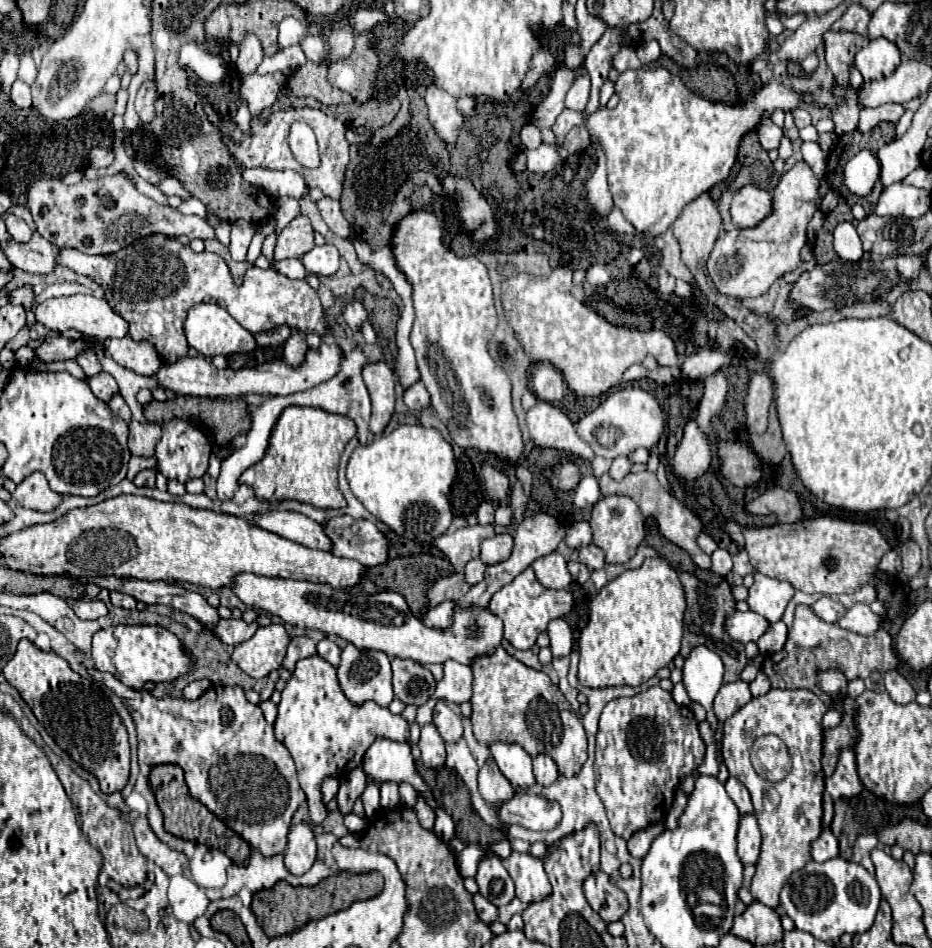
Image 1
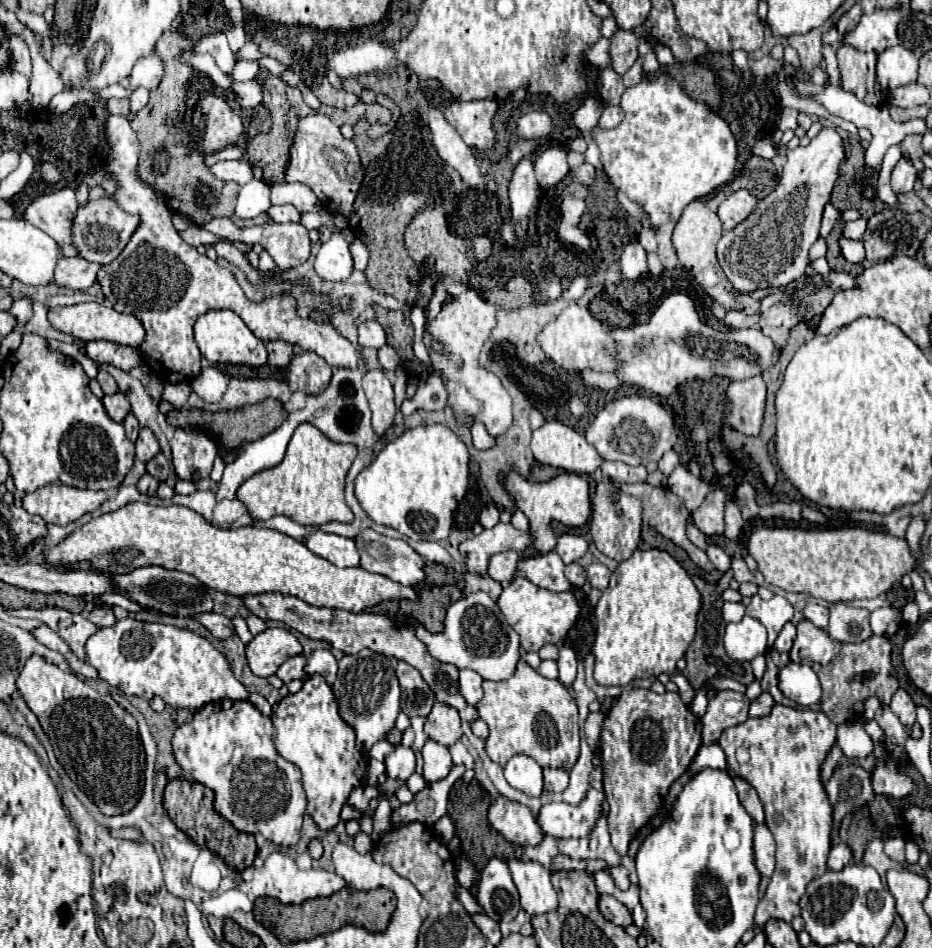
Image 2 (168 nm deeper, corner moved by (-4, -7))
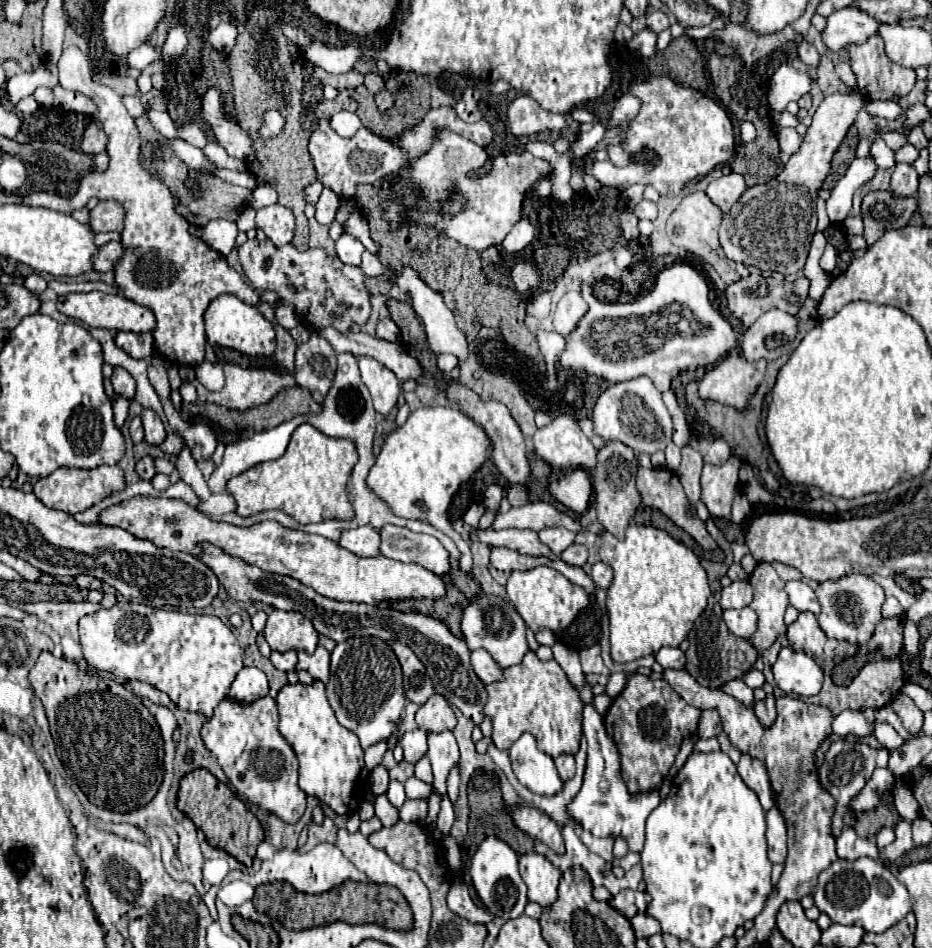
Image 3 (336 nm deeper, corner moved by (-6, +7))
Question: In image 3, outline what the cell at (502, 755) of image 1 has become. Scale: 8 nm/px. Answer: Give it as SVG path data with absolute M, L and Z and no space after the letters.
M523 734L509 750L513 772L523 786L537 794L555 794L561 790L563 782L555 770L553 758L537 748L531 734Z

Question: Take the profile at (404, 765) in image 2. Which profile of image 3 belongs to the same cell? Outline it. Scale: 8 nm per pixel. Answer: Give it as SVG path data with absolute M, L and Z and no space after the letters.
M417 728L413 732L405 732L399 742L403 746L405 760L411 764L415 764L427 752L427 732L423 732L421 728Z

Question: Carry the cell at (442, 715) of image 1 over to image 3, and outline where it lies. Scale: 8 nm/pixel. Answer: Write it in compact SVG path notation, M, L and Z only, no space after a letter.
M433 694L415 714L415 722L427 732L445 732L455 728L457 718L451 704L441 694Z

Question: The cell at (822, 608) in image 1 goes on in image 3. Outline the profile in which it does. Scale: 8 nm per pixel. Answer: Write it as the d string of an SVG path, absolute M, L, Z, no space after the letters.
M787 582L785 590L789 594L789 604L793 608L797 608L799 612L805 612L805 610L809 610L813 614L821 612L821 604L819 604L815 592L805 582Z

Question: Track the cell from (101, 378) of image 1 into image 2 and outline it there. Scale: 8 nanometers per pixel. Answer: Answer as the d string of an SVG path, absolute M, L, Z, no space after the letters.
M117 392L117 394L113 394L113 396L103 396L103 406L105 406L109 418L115 420L115 422L119 422L119 424L123 424L125 416L127 416L129 410L131 410L127 398L125 398L121 392Z

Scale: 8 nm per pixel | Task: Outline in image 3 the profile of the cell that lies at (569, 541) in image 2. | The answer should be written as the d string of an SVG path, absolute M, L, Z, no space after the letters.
M545 528L539 532L539 538L555 552L561 554L567 546L571 546L575 542L577 532L571 532L567 528Z

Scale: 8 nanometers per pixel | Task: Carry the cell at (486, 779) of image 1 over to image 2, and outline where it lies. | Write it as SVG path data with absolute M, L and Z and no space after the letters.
M497 798L489 808L491 826L519 846L539 846L543 842L543 830L537 824L533 812L519 802Z

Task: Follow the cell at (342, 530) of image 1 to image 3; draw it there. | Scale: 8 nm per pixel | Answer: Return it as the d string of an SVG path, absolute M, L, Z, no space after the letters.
M385 524L379 530L381 556L399 562L415 562L433 574L449 572L449 554L441 542L427 534L417 534L407 528Z

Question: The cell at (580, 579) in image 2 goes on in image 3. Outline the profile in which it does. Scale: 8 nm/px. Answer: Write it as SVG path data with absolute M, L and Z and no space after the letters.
M571 544L563 554L561 560L571 566L583 566L587 562L587 548L581 544Z

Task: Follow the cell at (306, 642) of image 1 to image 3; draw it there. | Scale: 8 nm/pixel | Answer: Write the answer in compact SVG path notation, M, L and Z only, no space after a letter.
M289 650L289 652L273 652L271 654L271 662L277 670L283 670L283 672L289 672L289 670L295 670L295 664L297 664L297 652L295 650Z

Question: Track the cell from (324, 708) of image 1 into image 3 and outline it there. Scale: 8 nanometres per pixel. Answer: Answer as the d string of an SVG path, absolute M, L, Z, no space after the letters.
M315 680L313 684L287 684L279 690L279 696L275 698L279 706L279 732L291 742L297 760L299 760L299 788L307 796L315 796L321 804L327 804L337 814L351 814L359 808L359 804L365 800L367 792L367 772L363 764L363 748L359 748L359 740L353 732L347 732L347 728L317 728L317 726L341 726L335 718L335 712L331 712L331 706L325 696L325 684Z

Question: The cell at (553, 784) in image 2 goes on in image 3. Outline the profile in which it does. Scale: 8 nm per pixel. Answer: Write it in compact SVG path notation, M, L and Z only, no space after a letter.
M561 754L555 758L555 768L561 776L561 780L569 780L575 774L575 760L571 754Z

